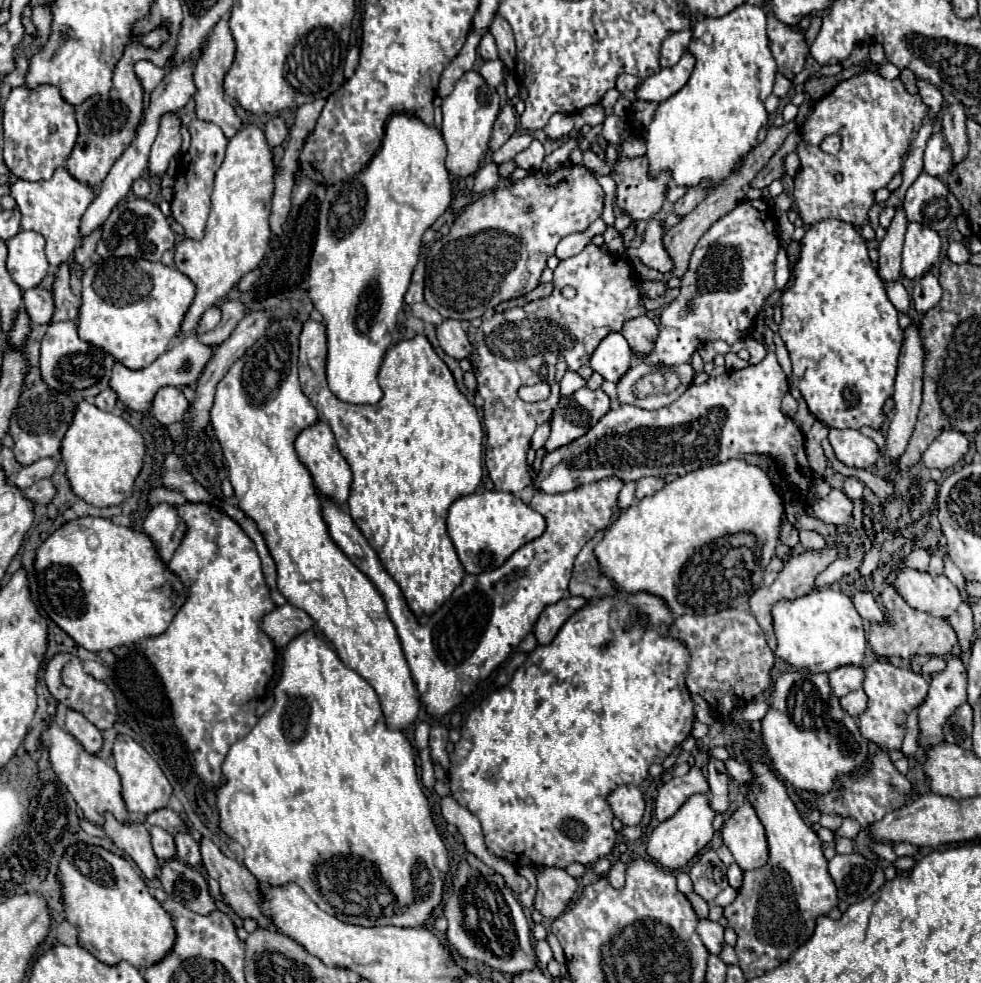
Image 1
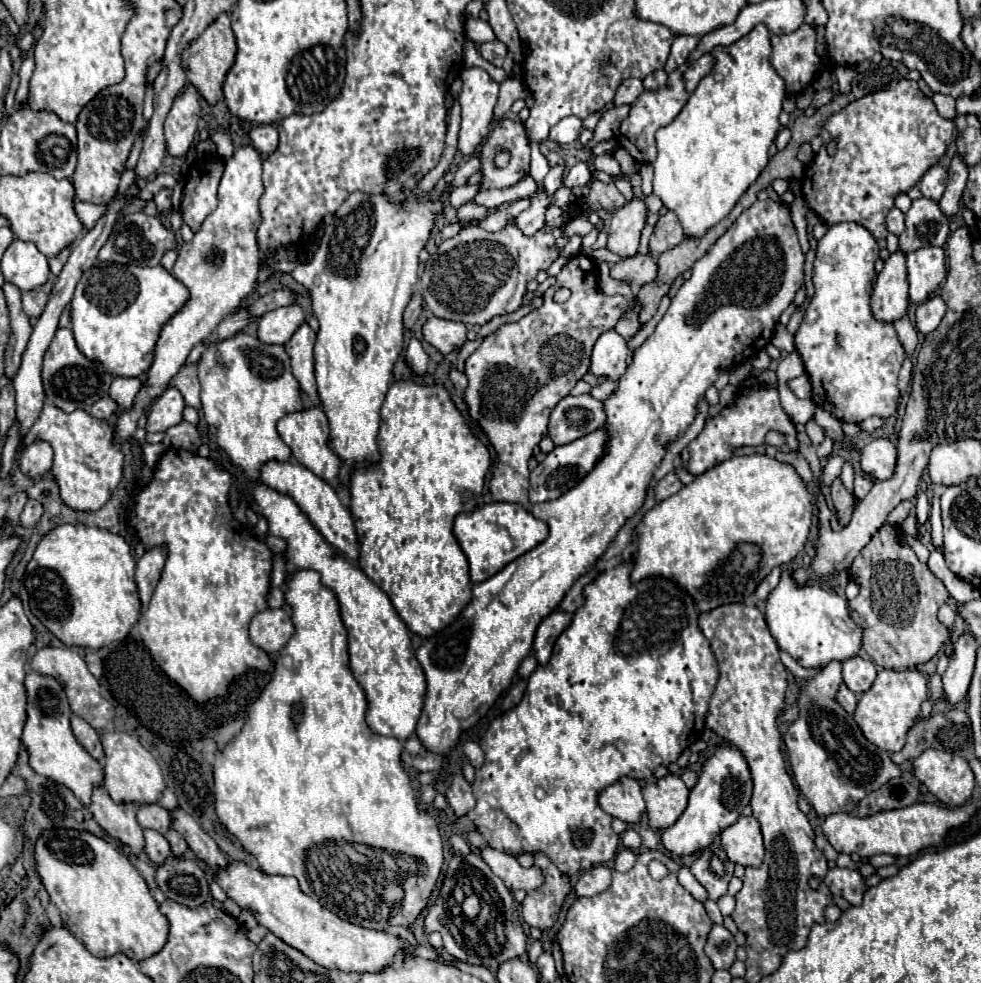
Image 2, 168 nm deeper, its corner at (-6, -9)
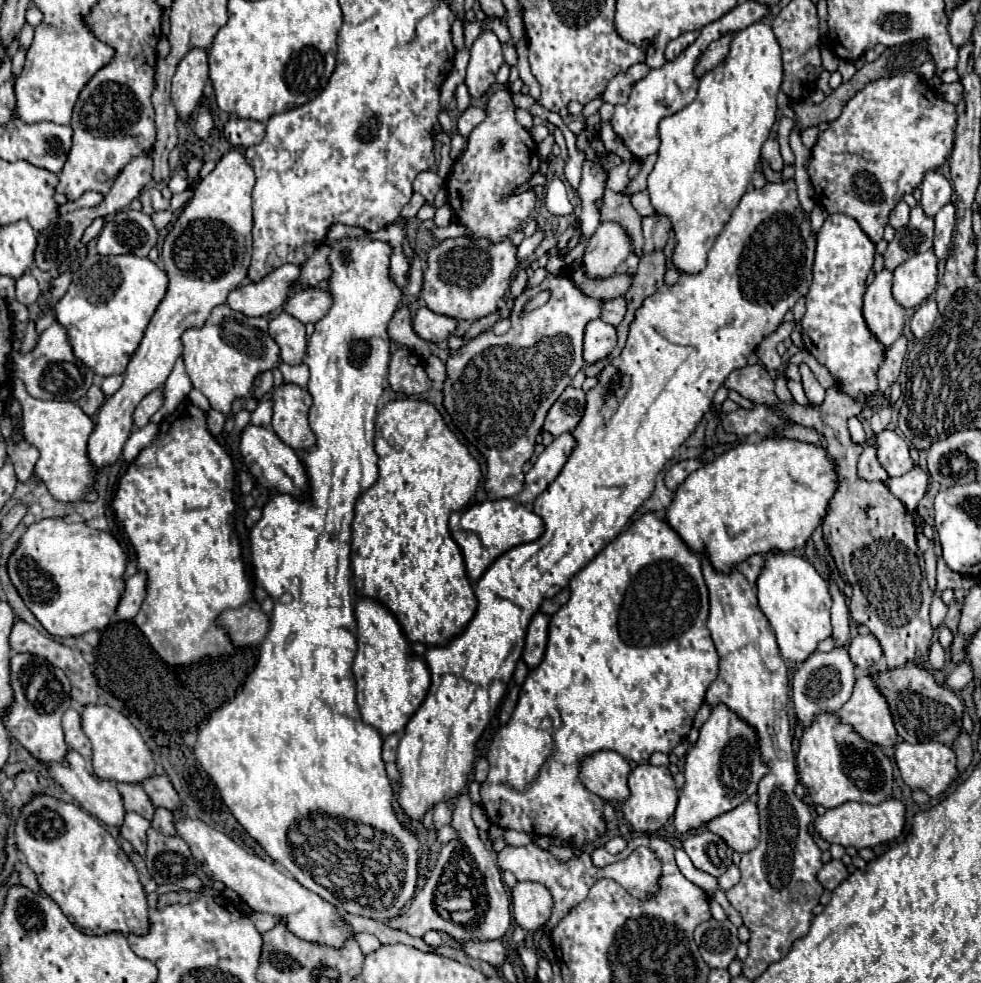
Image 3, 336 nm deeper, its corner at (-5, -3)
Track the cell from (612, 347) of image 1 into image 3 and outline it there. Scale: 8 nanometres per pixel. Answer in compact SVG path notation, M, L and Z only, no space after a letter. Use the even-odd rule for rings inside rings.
M593 319L585 327L585 345L583 345L583 359L585 363L595 363L615 347L617 333L613 325L603 323L601 319Z

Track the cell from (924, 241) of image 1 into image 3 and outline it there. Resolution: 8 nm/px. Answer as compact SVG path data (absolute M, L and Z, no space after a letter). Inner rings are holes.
M931 251L917 253L911 261L899 265L893 271L893 299L905 307L913 309L921 305L937 287L937 257Z

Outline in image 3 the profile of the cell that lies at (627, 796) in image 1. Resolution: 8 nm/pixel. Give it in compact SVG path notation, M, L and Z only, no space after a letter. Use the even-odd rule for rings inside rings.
M597 751L579 761L579 779L583 785L605 801L623 801L627 797L629 761L617 751Z

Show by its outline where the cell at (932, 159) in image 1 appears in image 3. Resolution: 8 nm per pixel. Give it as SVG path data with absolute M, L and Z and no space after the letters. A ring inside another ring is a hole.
M931 171L925 175L921 183L921 191L923 191L923 197L919 203L927 217L935 217L939 209L943 209L951 201L951 195L953 195L949 181L937 171Z

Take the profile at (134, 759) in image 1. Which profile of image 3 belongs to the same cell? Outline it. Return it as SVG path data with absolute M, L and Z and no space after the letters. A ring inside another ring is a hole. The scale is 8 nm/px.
M85 705L81 711L81 729L93 745L93 771L97 777L119 783L141 783L153 775L155 761L141 733L133 727L127 715L109 705Z

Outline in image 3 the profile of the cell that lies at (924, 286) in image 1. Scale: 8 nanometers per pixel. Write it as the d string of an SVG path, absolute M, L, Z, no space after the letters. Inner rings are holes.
M933 299L923 301L923 303L915 309L915 315L913 315L909 327L911 327L911 333L915 335L917 341L923 339L923 337L931 331L935 317L937 317L937 303L935 303Z

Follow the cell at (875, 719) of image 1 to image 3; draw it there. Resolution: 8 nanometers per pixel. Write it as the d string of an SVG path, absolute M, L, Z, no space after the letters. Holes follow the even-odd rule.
M871 673L857 679L851 699L837 711L837 717L841 723L851 725L855 733L869 743L881 747L897 745L897 733L887 709L887 701L883 701L875 685L871 685Z

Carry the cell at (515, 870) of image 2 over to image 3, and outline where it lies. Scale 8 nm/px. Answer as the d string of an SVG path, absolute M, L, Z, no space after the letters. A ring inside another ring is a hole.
M529 843L525 847L511 847L507 845L499 855L497 855L497 863L501 867L501 871L511 871L517 881L535 881L545 885L551 891L553 897L553 911L549 921L545 923L547 929L553 929L579 901L583 901L591 889L591 885L599 879L599 869L591 863L591 857L587 851L575 853L569 861L559 861L557 857L553 857L549 851L537 847L535 843Z

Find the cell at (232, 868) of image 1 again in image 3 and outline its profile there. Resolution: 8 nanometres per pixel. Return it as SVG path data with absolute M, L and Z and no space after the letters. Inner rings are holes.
M151 775L151 777L147 777L141 783L141 787L145 789L145 793L153 801L153 805L165 807L165 809L171 809L171 811L179 811L181 809L179 795L173 789L173 785L171 785L167 775Z

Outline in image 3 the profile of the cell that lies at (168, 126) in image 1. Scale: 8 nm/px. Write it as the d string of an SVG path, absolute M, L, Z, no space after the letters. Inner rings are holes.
M193 47L179 61L177 71L173 75L171 99L173 99L181 119L187 119L199 105L199 99L203 95L203 87L205 87L207 79L209 79L207 51Z

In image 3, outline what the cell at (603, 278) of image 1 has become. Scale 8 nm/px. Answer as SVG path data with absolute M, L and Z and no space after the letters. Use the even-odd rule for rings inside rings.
M547 275L539 287L525 289L515 299L511 329L505 335L485 331L449 355L443 407L461 435L487 461L485 491L491 501L515 497L523 489L523 465L533 455L549 407L585 365L583 331L599 313L599 301L579 293L567 275ZM543 289L551 293L549 301L519 317L523 303Z

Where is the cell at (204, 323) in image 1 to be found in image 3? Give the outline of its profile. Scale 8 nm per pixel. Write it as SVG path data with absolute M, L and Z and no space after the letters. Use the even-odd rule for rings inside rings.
M179 359L173 365L171 375L163 383L163 405L151 417L151 421L159 423L163 417L167 417L167 413L171 413L171 409L175 409L175 405L179 405L179 401L183 401L183 397L187 397L189 391L191 391L191 381L189 381L189 377L187 377L187 373L183 369L183 361Z

